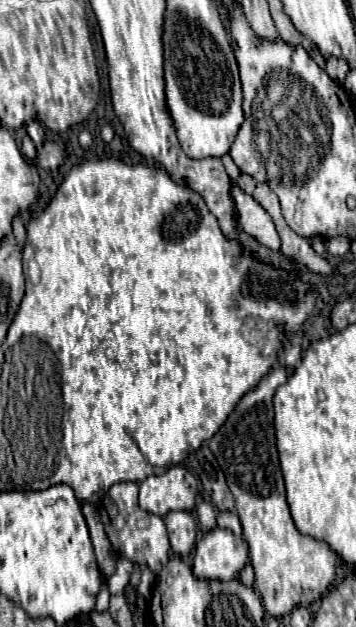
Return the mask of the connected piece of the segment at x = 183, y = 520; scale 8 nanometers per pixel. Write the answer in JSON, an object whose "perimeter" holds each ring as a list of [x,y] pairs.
{"perimeter":[[[173,511],[163,521],[165,521],[165,527],[167,527],[167,521],[169,521],[167,533],[169,533],[171,549],[177,555],[187,557],[195,547],[195,535],[197,535],[197,521],[195,521],[193,513]]]}

